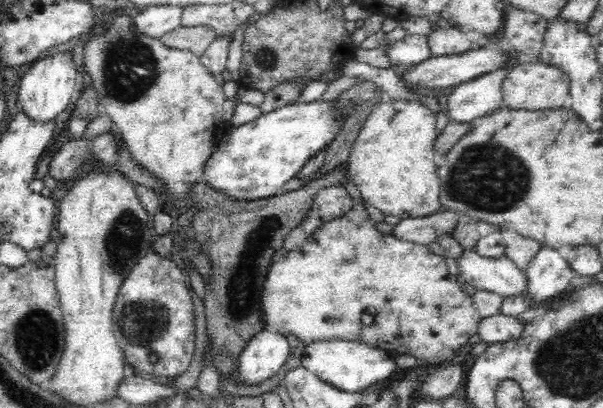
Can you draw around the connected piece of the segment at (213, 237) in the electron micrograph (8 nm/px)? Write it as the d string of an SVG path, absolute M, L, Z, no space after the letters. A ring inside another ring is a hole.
M120 138L120 160L116 168L120 168L126 174L126 178L130 178L130 182L134 182L136 186L146 186L158 192L162 200L178 208L180 214L184 214L190 206L200 204L200 212L192 218L190 226L196 234L194 238L200 246L200 252L210 260L210 274L204 278L206 280L204 308L206 308L208 334L212 340L210 346L214 346L212 358L220 374L232 374L230 370L240 368L240 358L234 354L244 352L246 344L250 344L250 340L266 328L266 318L262 314L262 298L264 298L262 290L276 250L284 248L288 232L302 222L304 214L310 210L312 196L316 196L322 188L328 188L332 184L346 188L346 184L350 182L348 164L338 166L324 178L308 182L304 188L286 192L282 196L270 196L264 200L232 200L228 196L216 194L212 188L208 188L208 184L200 182L188 186L188 192L180 202L174 200L174 192L170 192L170 188L166 186L166 182L162 182L162 178L154 178L152 172L134 162L122 138Z

